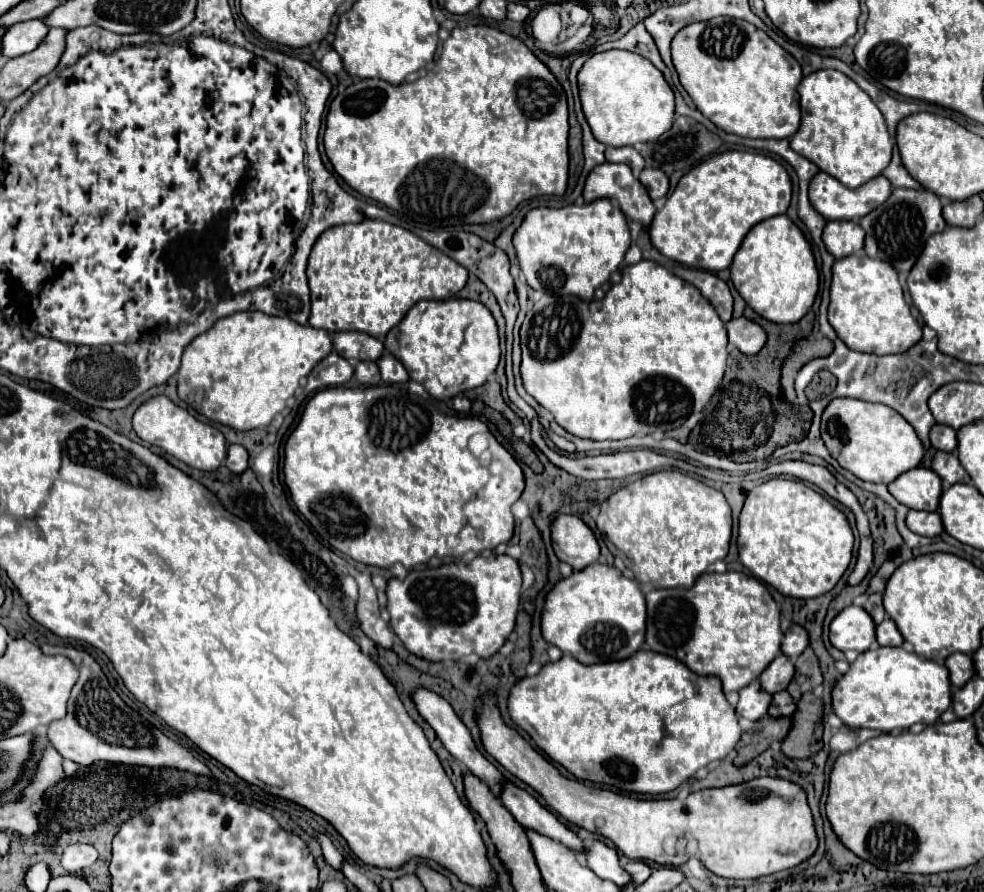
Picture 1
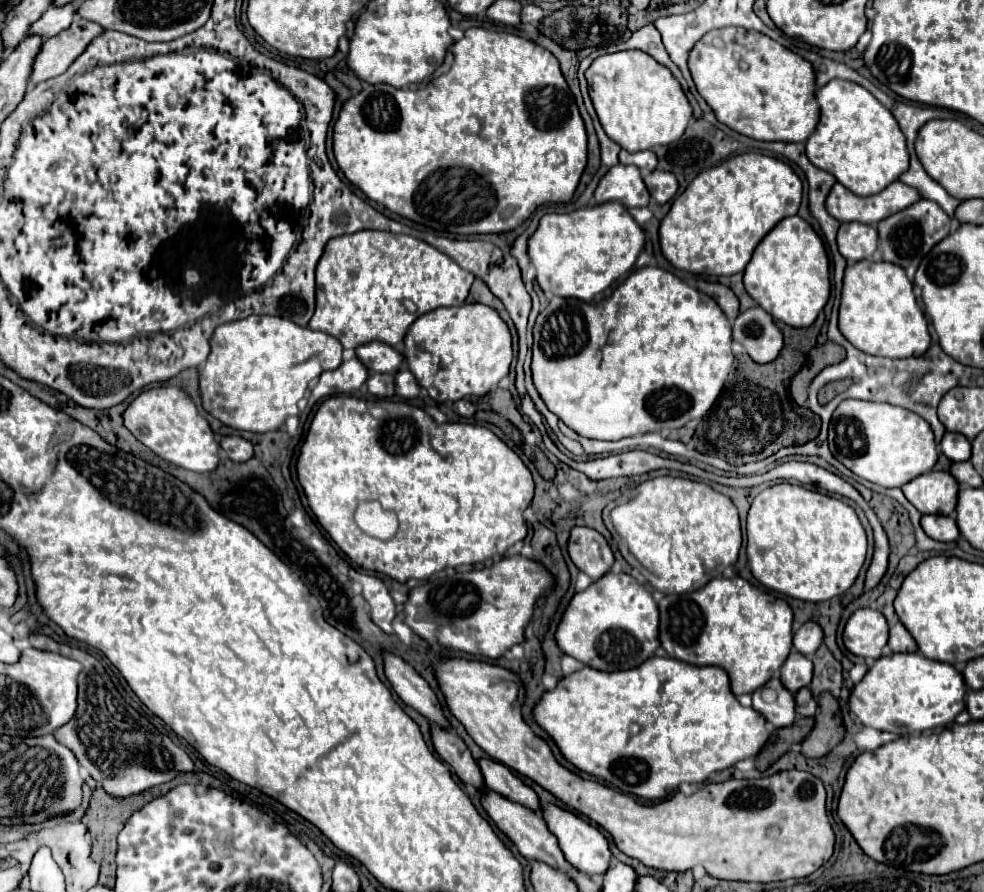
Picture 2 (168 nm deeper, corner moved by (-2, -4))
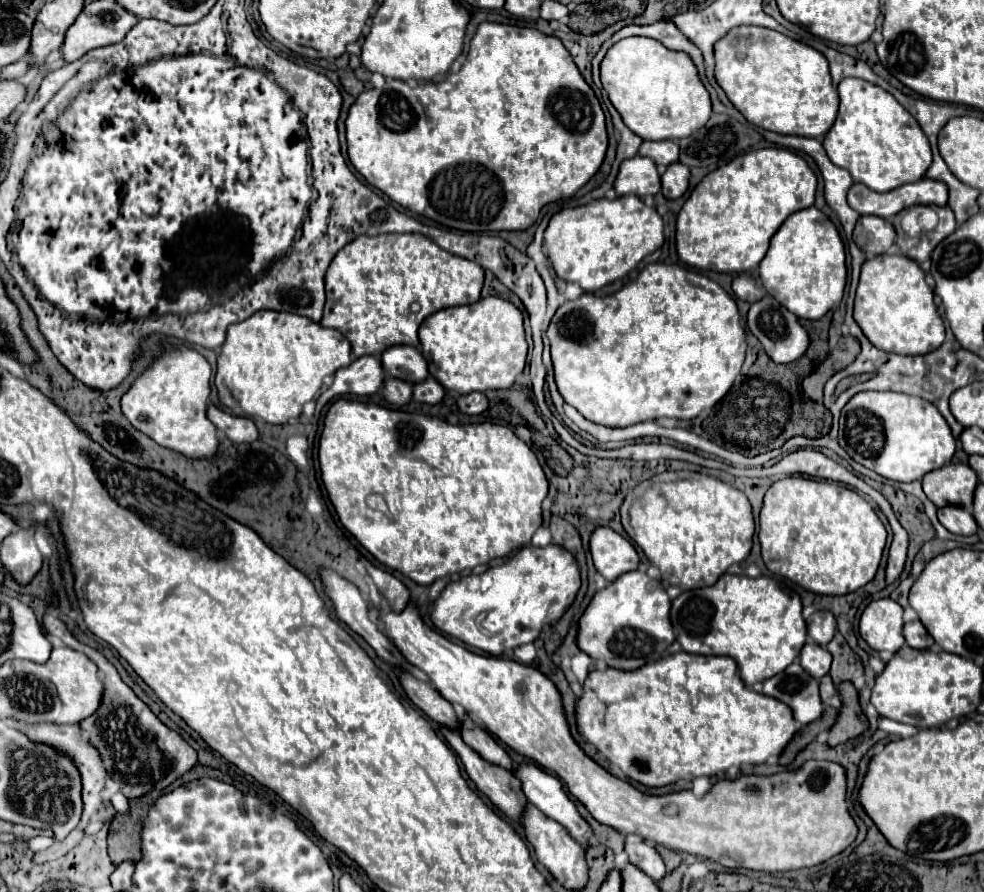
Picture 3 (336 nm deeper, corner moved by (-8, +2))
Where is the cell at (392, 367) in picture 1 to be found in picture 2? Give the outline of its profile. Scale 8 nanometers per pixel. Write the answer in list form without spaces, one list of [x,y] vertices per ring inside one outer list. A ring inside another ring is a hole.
[[[407,367],[395,375],[395,385],[397,385],[397,395],[403,399],[413,399],[419,395],[419,385]]]

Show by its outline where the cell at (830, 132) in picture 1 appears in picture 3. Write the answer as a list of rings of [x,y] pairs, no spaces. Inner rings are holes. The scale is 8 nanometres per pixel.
[[[849,77],[837,89],[841,97],[839,115],[823,139],[829,159],[847,169],[855,183],[863,183],[873,191],[891,191],[923,179],[933,163],[933,153],[917,119],[879,85]]]

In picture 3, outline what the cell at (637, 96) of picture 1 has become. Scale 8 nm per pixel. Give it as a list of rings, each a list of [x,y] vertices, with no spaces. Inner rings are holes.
[[[651,37],[617,41],[601,61],[601,83],[625,125],[645,141],[689,137],[701,129],[713,113],[709,91],[701,83],[693,59],[683,51],[667,49]]]

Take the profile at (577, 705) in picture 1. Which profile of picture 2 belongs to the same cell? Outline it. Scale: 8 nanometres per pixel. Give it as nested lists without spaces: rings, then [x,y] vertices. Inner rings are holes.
[[[649,657],[639,667],[613,673],[583,667],[563,677],[555,689],[545,691],[533,707],[533,717],[555,741],[561,755],[579,771],[605,781],[621,793],[643,799],[665,799],[681,783],[703,783],[709,773],[755,757],[769,739],[765,719],[751,707],[739,705],[721,667],[693,667],[671,657]]]

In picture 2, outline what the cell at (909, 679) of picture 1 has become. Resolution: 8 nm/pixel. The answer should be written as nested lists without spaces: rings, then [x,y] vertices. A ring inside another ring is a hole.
[[[891,653],[885,657],[879,657],[865,677],[853,687],[849,695],[849,711],[865,725],[873,727],[877,731],[889,731],[889,733],[915,733],[915,731],[927,731],[939,725],[953,723],[955,715],[959,715],[965,709],[965,681],[963,675],[949,663],[939,663],[933,659],[927,659],[919,653]]]

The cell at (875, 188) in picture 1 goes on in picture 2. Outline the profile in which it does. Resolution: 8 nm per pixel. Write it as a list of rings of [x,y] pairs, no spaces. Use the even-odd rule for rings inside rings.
[[[895,181],[887,185],[885,191],[869,197],[859,197],[841,183],[835,183],[829,191],[825,207],[829,215],[837,221],[857,221],[875,225],[881,219],[909,207],[913,201],[919,201],[919,193],[901,181]]]

